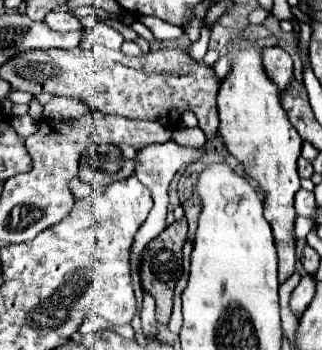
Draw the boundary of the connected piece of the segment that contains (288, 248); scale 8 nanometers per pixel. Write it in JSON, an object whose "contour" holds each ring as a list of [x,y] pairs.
{"contour":[[[238,33],[236,39],[228,45],[234,67],[222,81],[218,91],[218,113],[224,147],[230,155],[238,159],[244,167],[246,177],[256,179],[264,193],[264,217],[272,225],[274,241],[280,257],[280,283],[284,283],[296,271],[296,237],[294,237],[294,195],[300,189],[300,175],[296,161],[300,157],[302,139],[298,131],[290,125],[286,111],[280,105],[280,89],[268,79],[262,67],[260,49],[254,49],[244,33]]]}

